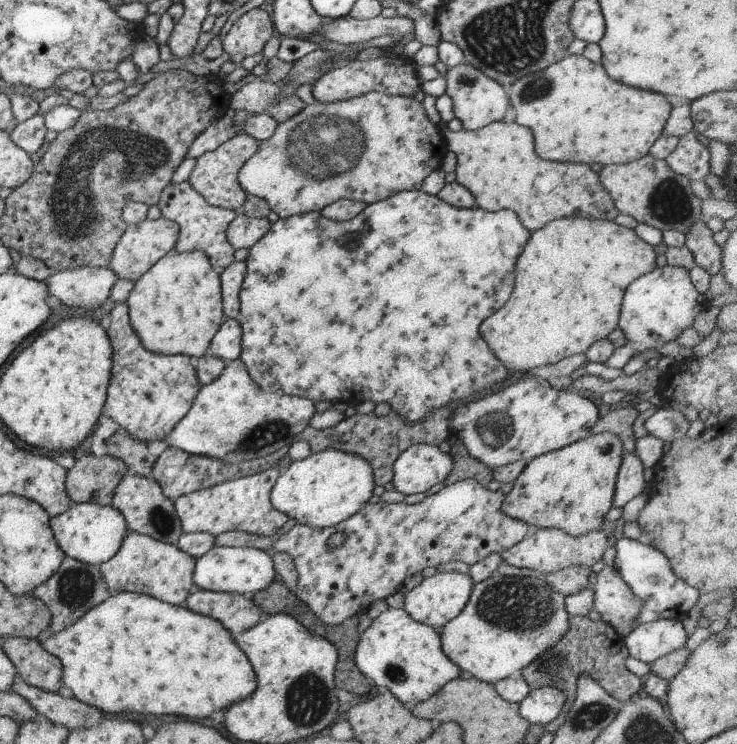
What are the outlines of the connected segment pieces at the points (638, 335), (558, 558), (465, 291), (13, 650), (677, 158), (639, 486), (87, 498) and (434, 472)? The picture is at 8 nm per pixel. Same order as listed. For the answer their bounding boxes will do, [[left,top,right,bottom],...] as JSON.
[[603,265,706,368],[499,528,611,575],[236,191,521,425],[2,637,61,693],[664,130,709,182],[612,453,645,508],[65,454,129,505],[392,443,453,495]]

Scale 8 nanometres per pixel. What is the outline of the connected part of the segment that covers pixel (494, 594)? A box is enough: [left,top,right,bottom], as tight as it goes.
[439,572,571,685]

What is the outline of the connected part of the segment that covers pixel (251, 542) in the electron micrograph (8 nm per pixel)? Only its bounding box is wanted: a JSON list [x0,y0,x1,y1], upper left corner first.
[214,517,295,554]

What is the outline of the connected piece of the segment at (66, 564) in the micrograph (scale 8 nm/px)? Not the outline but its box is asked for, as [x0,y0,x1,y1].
[31,556,109,633]

